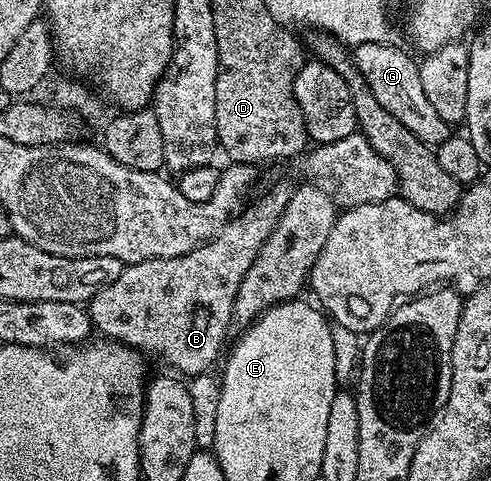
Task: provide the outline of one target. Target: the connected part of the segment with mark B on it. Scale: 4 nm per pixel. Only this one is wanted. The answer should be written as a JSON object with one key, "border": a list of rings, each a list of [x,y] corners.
{"border":[[[278,180],[275,184],[268,185],[258,197],[255,195],[230,219],[207,244],[192,249],[187,256],[173,256],[167,260],[152,258],[125,265],[120,278],[101,288],[88,302],[91,325],[97,331],[99,328],[102,331],[99,333],[103,337],[125,344],[127,348],[136,348],[143,354],[151,352],[152,355],[159,356],[164,363],[171,364],[175,368],[171,368],[175,373],[183,377],[193,378],[201,376],[202,373],[209,373],[212,369],[210,367],[217,362],[218,355],[220,360],[227,347],[226,331],[232,328],[236,290],[240,290],[240,282],[244,282],[248,266],[256,262],[260,246],[264,246],[268,234],[272,234],[272,230],[280,222],[284,206],[288,206],[290,201],[291,191],[292,184],[286,180]]]}

